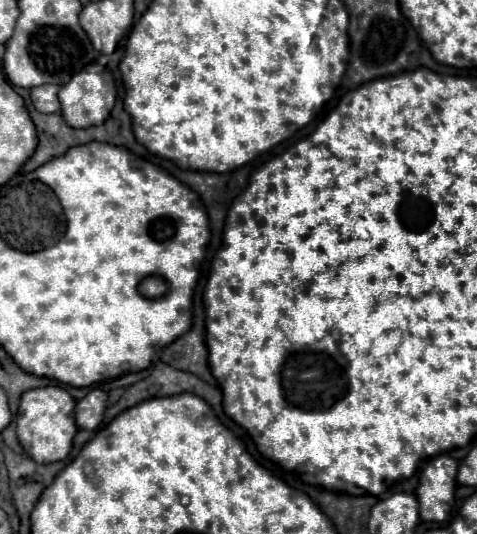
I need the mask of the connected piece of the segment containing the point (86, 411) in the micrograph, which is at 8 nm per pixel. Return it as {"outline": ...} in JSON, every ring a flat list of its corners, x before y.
{"outline":[[91,389,81,401,77,401,77,407,75,407,77,427,95,431,103,421,105,403,107,403,107,393,103,389]]}

